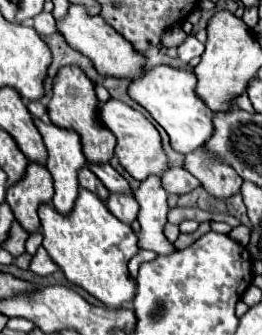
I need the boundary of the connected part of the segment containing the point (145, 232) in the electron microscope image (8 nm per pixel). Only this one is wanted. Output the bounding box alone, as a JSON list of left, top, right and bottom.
[134,176,174,255]

